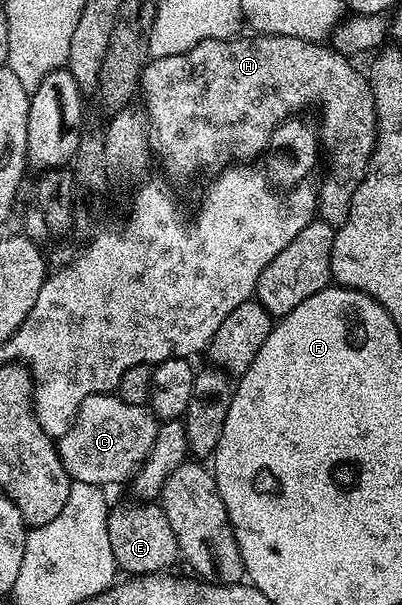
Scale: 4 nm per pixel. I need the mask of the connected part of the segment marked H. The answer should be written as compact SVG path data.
M256 33L255 38L222 38L203 40L189 52L177 56L151 58L139 80L142 109L153 135L153 150L159 153L163 166L179 178L187 178L198 170L218 171L235 160L255 160L268 149L271 136L279 123L288 116L298 115L306 106L319 105L323 113L321 134L324 139L335 138L335 178L327 178L318 187L318 217L330 226L345 224L353 192L365 180L375 137L379 135L377 108L370 81L354 66L352 59L332 50L323 42L310 42L297 36L277 36Z

